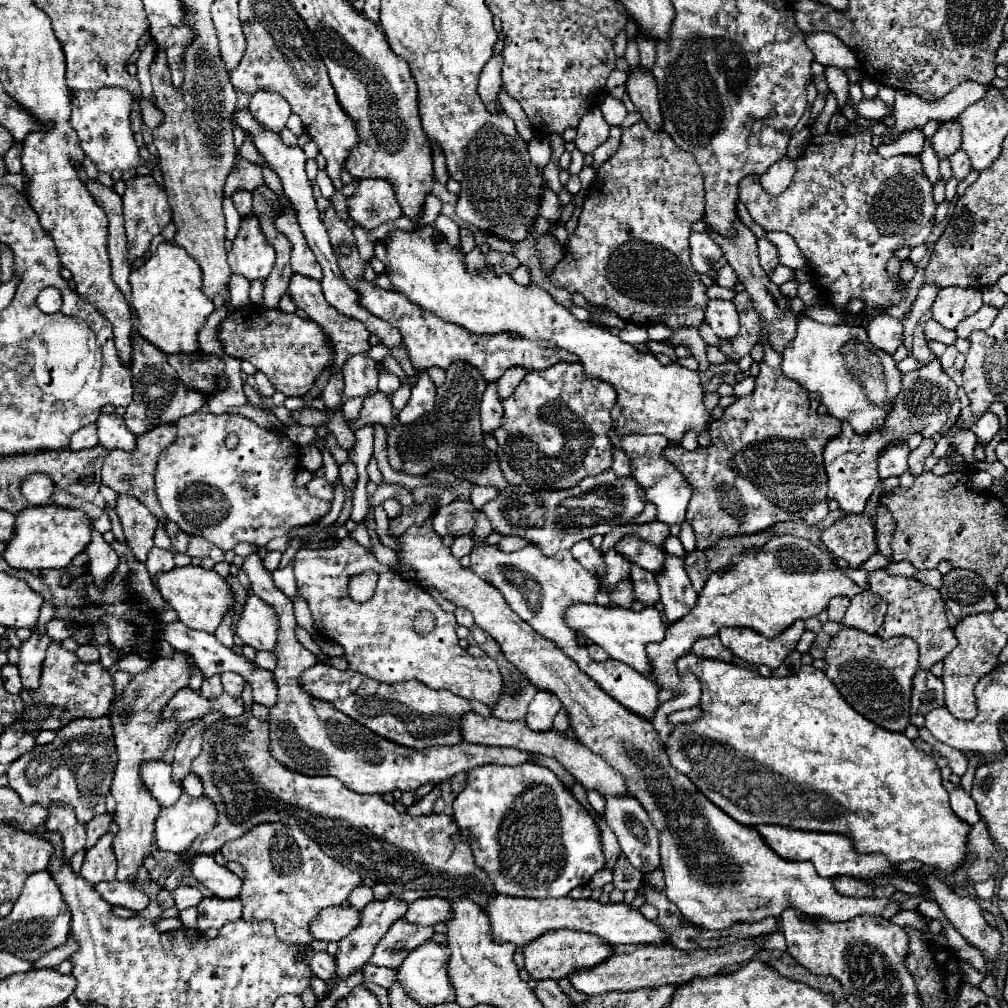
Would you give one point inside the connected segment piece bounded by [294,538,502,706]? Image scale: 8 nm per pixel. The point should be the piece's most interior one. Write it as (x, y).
(401, 633)

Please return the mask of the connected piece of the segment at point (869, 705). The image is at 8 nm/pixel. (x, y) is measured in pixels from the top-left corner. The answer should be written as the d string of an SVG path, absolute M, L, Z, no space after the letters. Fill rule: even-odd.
M844 626L828 642L824 662L824 674L858 714L892 732L906 728L910 718L912 676L918 670L918 644L912 638L896 636L884 640L878 634L864 634L864 630Z

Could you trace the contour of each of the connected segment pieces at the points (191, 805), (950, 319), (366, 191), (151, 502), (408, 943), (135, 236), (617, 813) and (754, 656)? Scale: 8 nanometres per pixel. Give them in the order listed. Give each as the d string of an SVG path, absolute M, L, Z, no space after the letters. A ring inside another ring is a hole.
M186 792L176 804L162 808L156 818L156 844L160 850L184 852L198 836L212 832L218 810L206 796L192 798Z
M940 288L938 296L930 308L932 318L948 330L954 330L958 322L966 316L972 316L982 306L980 290L962 290L962 288Z
M362 180L360 188L348 198L348 212L354 222L368 230L404 216L388 180Z
M162 424L156 426L154 430L142 434L136 438L136 450L132 452L124 452L124 450L112 450L102 466L102 482L106 486L110 486L114 492L118 494L130 494L136 496L158 520L164 522L164 514L162 510L158 510L158 500L154 498L154 470L156 470L156 460L158 454L176 438L176 424Z
M404 920L394 922L394 926L390 926L388 934L384 934L384 938L376 946L376 964L398 968L406 960L406 956L424 940L430 940L432 934L432 926L412 926Z
M134 176L126 182L124 200L124 220L126 220L126 236L128 236L128 260L142 258L148 252L148 246L156 234L172 220L172 208L168 202L168 194L152 176Z
M602 794L606 808L604 808L604 820L616 834L624 856L630 860L634 868L640 872L650 872L658 868L660 854L658 854L658 830L652 826L646 810L632 798L630 794Z
M798 620L774 640L768 640L750 628L722 628L720 640L726 648L734 652L734 656L746 660L748 664L764 664L768 668L778 668L782 660L796 648L802 632L804 622Z

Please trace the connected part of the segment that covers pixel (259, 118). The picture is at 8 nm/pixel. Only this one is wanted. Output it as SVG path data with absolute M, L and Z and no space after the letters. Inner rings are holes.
M274 92L254 94L248 110L264 130L272 130L272 132L280 132L286 126L288 116L292 114L290 104L280 94Z

